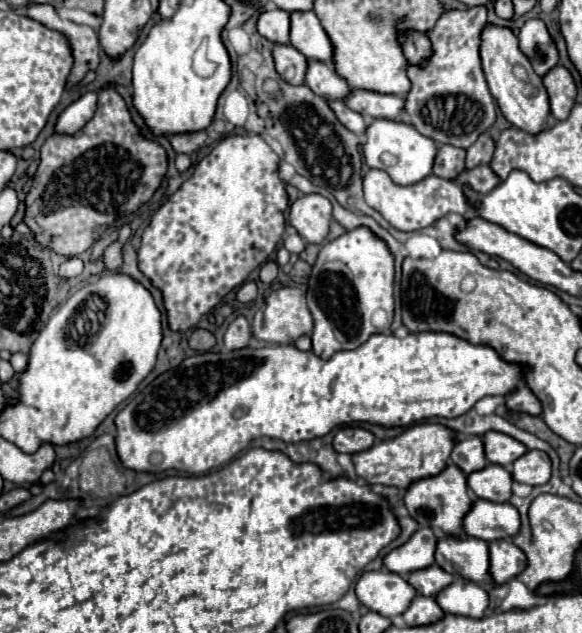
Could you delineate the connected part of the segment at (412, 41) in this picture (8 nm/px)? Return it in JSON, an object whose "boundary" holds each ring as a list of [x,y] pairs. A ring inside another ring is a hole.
{"boundary":[[[417,31],[401,35],[401,47],[405,51],[405,57],[413,65],[421,65],[431,57],[431,41],[427,39],[427,35],[421,35]]]}

